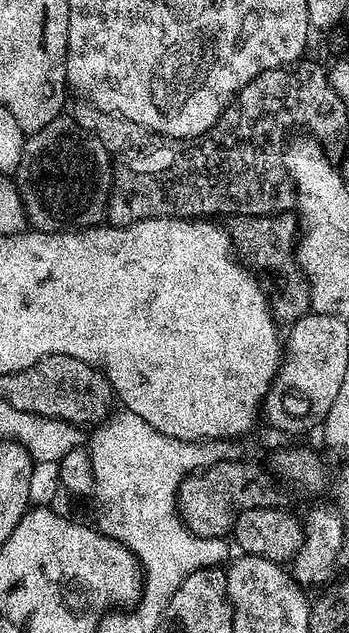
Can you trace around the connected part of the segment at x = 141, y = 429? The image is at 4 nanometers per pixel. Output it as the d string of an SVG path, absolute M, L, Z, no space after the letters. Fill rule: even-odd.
M113 412L99 426L100 437L89 440L86 445L92 456L94 497L100 500L100 518L94 525L104 536L119 541L137 557L143 573L145 569L148 582L144 589L150 596L171 595L193 569L220 567L229 560L224 537L195 537L184 526L178 512L177 493L180 482L189 473L201 472L220 461L237 460L237 442L174 439L162 435L162 431L150 427L138 415L119 412Z

